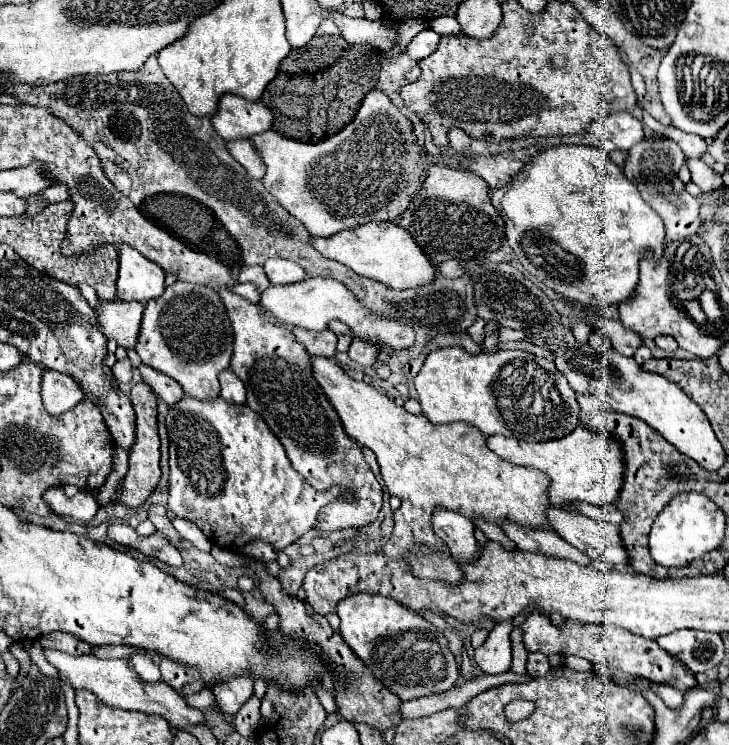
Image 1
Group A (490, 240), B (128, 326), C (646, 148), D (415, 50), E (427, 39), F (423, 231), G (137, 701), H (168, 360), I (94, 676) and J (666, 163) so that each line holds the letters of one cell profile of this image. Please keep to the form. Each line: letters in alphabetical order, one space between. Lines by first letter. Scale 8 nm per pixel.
A F
B
C J
D E
G I
H

